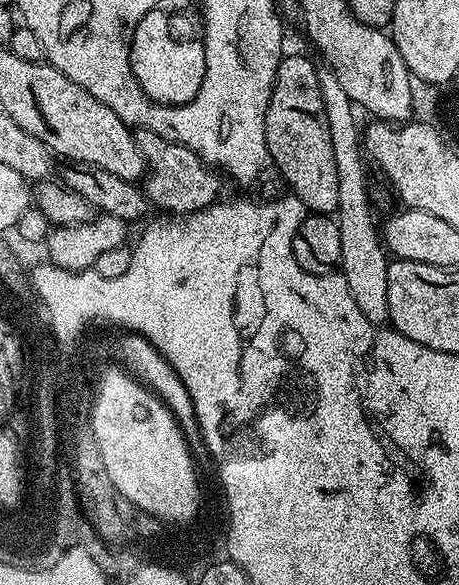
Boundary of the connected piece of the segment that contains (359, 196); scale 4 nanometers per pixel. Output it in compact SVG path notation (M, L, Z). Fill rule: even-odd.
M330 64L316 68L317 83L321 88L322 104L325 105L330 143L333 145L334 165L337 167L338 205L335 217L341 229L340 272L346 279L357 307L376 325L388 319L388 265L389 257L382 244L381 233L369 205L367 173L360 128L355 125L355 106L333 73Z

